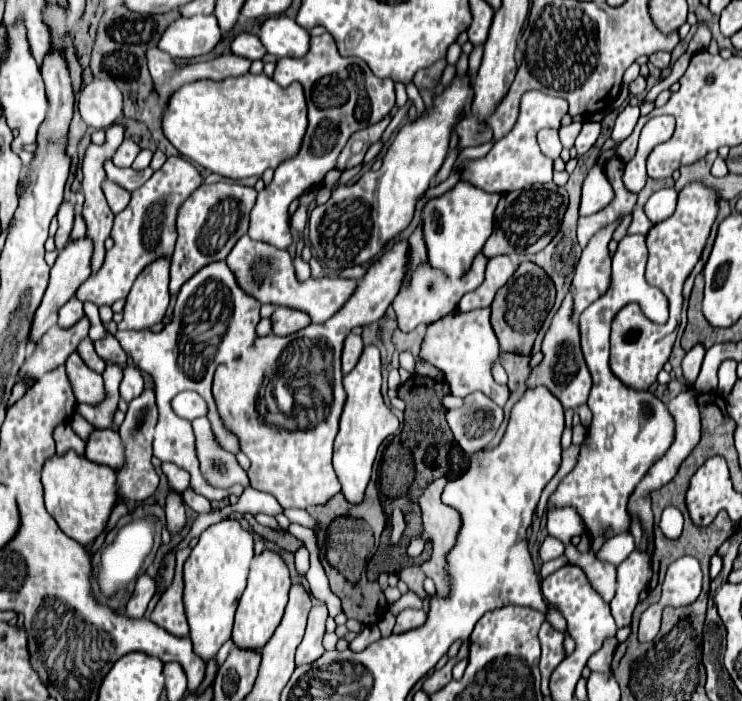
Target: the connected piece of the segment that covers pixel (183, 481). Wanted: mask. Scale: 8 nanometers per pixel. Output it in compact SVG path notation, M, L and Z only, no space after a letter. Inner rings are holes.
M164 462L162 464L162 472L168 476L168 482L174 490L182 492L188 484L190 484L190 474L186 470L180 470L176 464L170 464L170 462Z

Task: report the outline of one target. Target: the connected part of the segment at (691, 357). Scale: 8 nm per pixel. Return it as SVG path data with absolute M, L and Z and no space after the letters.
M696 344L682 360L682 370L684 370L684 376L688 378L688 382L694 382L698 372L700 372L700 366L702 366L702 360L704 360L704 354L706 354L706 348L702 344Z

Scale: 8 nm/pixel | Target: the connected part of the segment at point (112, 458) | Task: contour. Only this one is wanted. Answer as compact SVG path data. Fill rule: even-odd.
M98 428L90 434L86 442L86 458L90 462L110 466L112 470L122 468L126 462L126 452L122 448L122 438L112 428Z

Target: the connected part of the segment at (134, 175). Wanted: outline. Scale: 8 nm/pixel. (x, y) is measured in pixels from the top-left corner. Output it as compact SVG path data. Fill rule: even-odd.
M106 160L106 176L108 176L112 182L120 184L122 188L126 188L126 190L130 190L130 192L136 190L136 188L140 188L152 174L154 174L152 168L146 168L146 170L136 172L136 170L132 170L132 168L116 168L116 166L112 164L112 160Z

